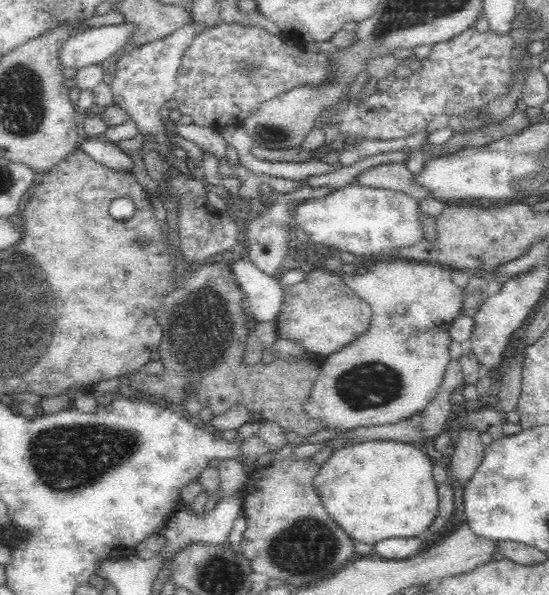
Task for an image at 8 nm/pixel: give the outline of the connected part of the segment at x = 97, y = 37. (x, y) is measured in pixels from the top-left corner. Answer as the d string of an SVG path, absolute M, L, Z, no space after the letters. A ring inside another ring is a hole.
M133 22L78 30L70 35L59 51L61 66L81 69L91 64L101 64L114 54L120 55L130 47L129 39L133 31Z

